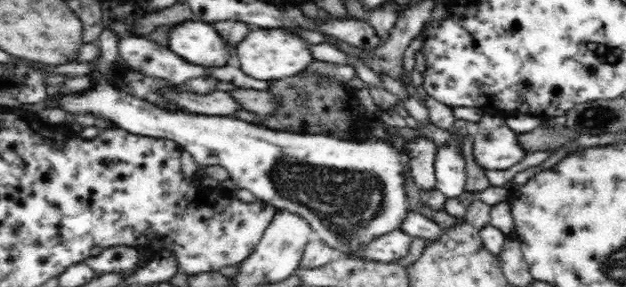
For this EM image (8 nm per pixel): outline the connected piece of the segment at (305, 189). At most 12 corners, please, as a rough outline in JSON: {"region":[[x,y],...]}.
{"region":[[109,82],[55,98],[219,164],[229,194],[304,216],[343,256],[408,217],[411,150],[165,114]]}

